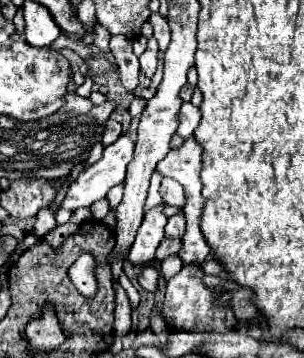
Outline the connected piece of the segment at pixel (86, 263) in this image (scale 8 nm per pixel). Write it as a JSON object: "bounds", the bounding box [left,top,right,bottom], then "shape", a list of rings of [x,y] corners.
{"bounds":[69,255,97,297],"shape":[[[81,255],[69,267],[69,279],[87,297],[97,291],[97,281],[95,281],[95,273],[93,271],[95,271],[95,259],[93,259],[93,255]]]}

